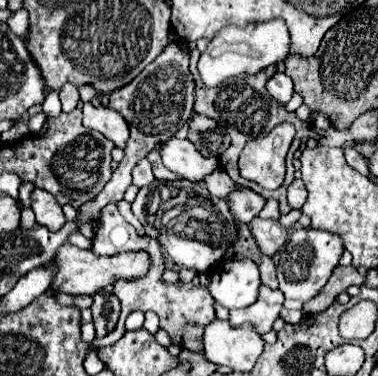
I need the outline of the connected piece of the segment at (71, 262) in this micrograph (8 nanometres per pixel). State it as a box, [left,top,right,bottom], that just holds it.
[50,243,150,295]

